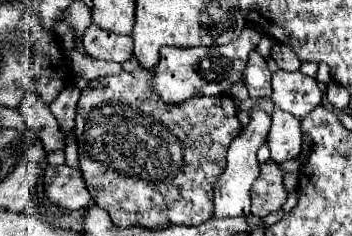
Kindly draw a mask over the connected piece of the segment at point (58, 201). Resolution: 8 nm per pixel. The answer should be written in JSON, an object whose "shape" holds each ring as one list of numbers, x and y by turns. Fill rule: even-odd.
{"shape":[[47,166,43,174,43,190,49,202,61,210,83,210,91,202,91,194,79,170,63,166]]}

